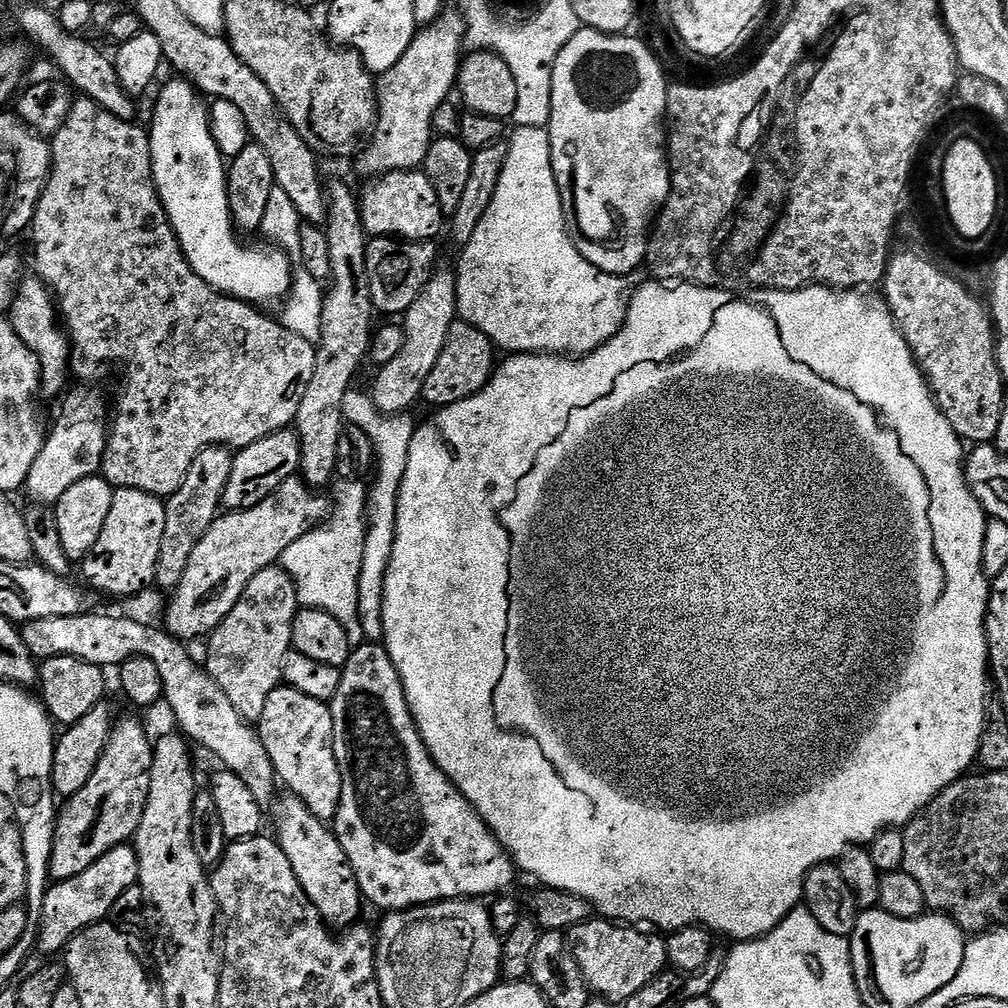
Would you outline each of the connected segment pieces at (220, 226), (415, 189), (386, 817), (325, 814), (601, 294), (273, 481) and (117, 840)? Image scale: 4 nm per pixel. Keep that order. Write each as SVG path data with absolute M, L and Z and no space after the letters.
M175 79L165 86L164 93L160 96L156 120L160 123L158 152L159 155L160 152L164 155L162 195L172 219L172 227L180 238L180 246L192 263L193 270L217 292L223 292L225 296L232 296L235 300L247 300L256 306L264 306L267 300L283 301L294 285L294 271L292 272L292 264L288 261L289 253L275 243L252 244L249 248L240 245L240 240L236 237L238 228L234 223L233 201L230 199L230 168L216 141L209 105L204 105L205 97L187 79Z
M413 170L411 172L385 172L368 188L364 200L359 201L360 219L364 221L364 230L369 237L388 236L384 238L399 238L404 242L432 242L443 228L446 228L446 213L440 205L438 190L427 171Z
M364 644L355 649L352 659L348 661L343 669L344 682L343 691L348 692L348 712L352 715L352 772L350 768L350 784L356 787L356 805L343 814L337 815L334 820L334 831L340 840L344 853L348 856L348 861L352 864L354 874L360 883L360 895L364 897L369 905L383 910L403 910L405 908L417 908L419 904L437 904L440 900L463 900L465 898L485 898L484 896L495 897L503 893L503 888L508 888L516 880L518 868L511 856L508 855L507 848L500 843L495 833L488 827L488 823L480 816L480 812L473 804L464 797L458 786L452 780L446 782L432 770L430 766L432 760L426 760L428 750L422 750L424 742L418 742L420 727L416 724L416 717L412 715L412 710L406 710L408 702L402 702L404 693L404 683L400 677L400 672L396 668L396 663L392 661L387 647L380 644Z
M281 686L274 690L274 694L270 694L264 716L258 722L260 741L266 746L283 787L285 784L288 790L301 796L311 812L325 822L331 821L341 811L340 799L344 796L344 784L346 788L346 772L340 769L340 760L336 757L336 720L328 708L331 707L323 700L306 698L306 694L298 690Z
M520 128L516 132L516 137L510 140L510 147L508 149L508 157L506 158L506 166L502 170L502 178L498 182L496 187L496 193L494 198L490 202L490 206L486 210L486 214L482 218L482 222L478 222L478 226L474 230L472 236L467 237L466 243L468 244L464 248L464 265L461 266L460 272L458 271L458 316L463 323L472 324L478 330L482 330L482 334L486 334L492 339L493 344L497 349L503 350L508 354L519 354L522 352L547 352L549 356L566 356L569 358L583 358L591 355L592 352L596 352L599 348L603 348L605 344L608 344L611 340L615 340L621 332L624 331L624 320L628 317L628 304L630 301L630 288L624 285L625 281L621 277L614 276L610 272L604 272L601 268L596 268L594 265L586 259L582 253L580 253L580 244L577 241L572 241L572 236L568 233L568 224L570 228L570 216L564 213L564 196L560 193L560 184L556 181L556 172L552 169L552 140L554 144L554 136L551 131L548 132L544 128Z
M296 430L275 432L272 436L254 442L249 448L239 449L234 456L234 470L228 483L228 491L222 500L232 510L253 508L280 491L282 482L293 479L304 463L304 446Z
M136 720L115 721L112 738L108 742L96 773L88 785L78 794L74 794L63 805L56 822L56 839L52 849L50 876L53 881L59 882L80 876L82 870L94 866L98 858L102 858L119 844L128 844L138 830L148 805L148 795L152 786L152 767L154 766L154 740L148 737L148 732Z

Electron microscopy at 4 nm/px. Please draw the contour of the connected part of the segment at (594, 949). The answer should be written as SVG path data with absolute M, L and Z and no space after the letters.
M593 918L571 929L570 942L584 971L584 979L597 997L613 1002L629 1000L669 967L667 939L648 932L651 931L607 918Z

